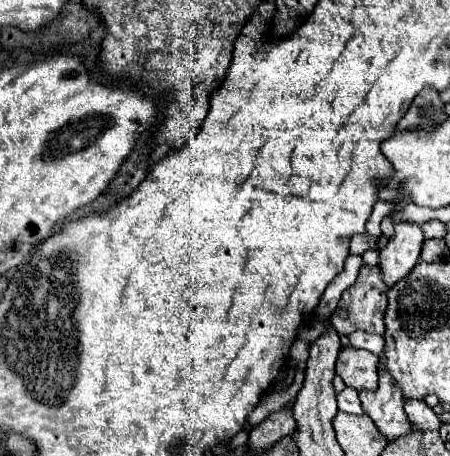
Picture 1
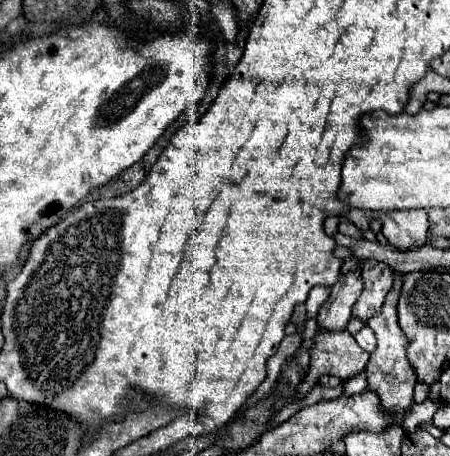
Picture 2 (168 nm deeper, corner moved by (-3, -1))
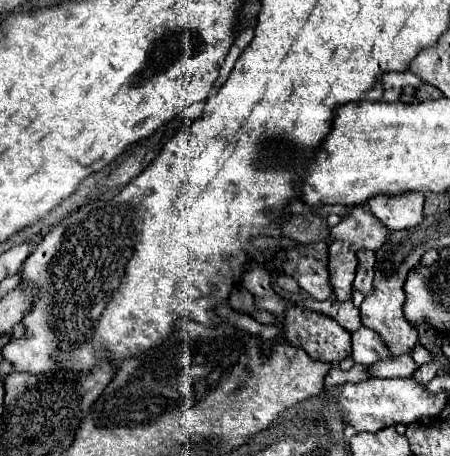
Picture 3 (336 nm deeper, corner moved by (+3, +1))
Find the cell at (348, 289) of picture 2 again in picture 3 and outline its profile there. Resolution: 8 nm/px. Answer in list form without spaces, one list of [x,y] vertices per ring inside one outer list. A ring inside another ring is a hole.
[[[363,206],[351,208],[349,214],[341,216],[341,222],[331,228],[333,242],[329,244],[329,270],[331,270],[331,286],[335,290],[337,300],[345,302],[351,298],[351,284],[353,284],[353,276],[355,276],[355,268],[357,268],[355,252],[361,248],[379,250],[385,244],[387,234],[389,234],[389,230]]]

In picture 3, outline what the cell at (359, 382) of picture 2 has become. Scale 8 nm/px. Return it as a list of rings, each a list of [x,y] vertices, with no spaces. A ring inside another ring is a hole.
[[[401,354],[401,356],[377,362],[375,366],[369,368],[369,374],[375,378],[393,378],[393,376],[411,378],[415,370],[417,370],[417,364],[413,362],[413,358],[409,354]]]

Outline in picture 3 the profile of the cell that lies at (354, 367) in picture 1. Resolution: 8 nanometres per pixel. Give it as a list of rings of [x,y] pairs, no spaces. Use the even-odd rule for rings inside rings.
[[[289,306],[283,312],[283,318],[285,318],[283,320],[283,338],[293,346],[303,348],[311,358],[337,364],[341,358],[351,354],[351,344],[349,344],[351,334],[339,322],[335,322],[333,318],[329,318],[321,312],[313,312],[305,306]]]

